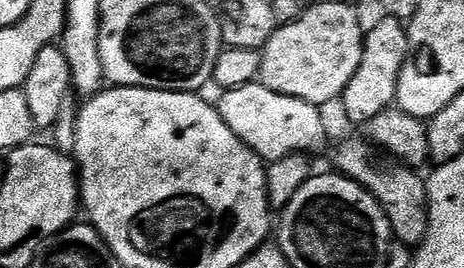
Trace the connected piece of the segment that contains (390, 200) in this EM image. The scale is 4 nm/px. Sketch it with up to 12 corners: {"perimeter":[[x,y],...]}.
{"perimeter":[[365,138],[346,139],[339,172],[366,188],[393,238],[417,248],[428,233],[427,180],[377,167]]}

